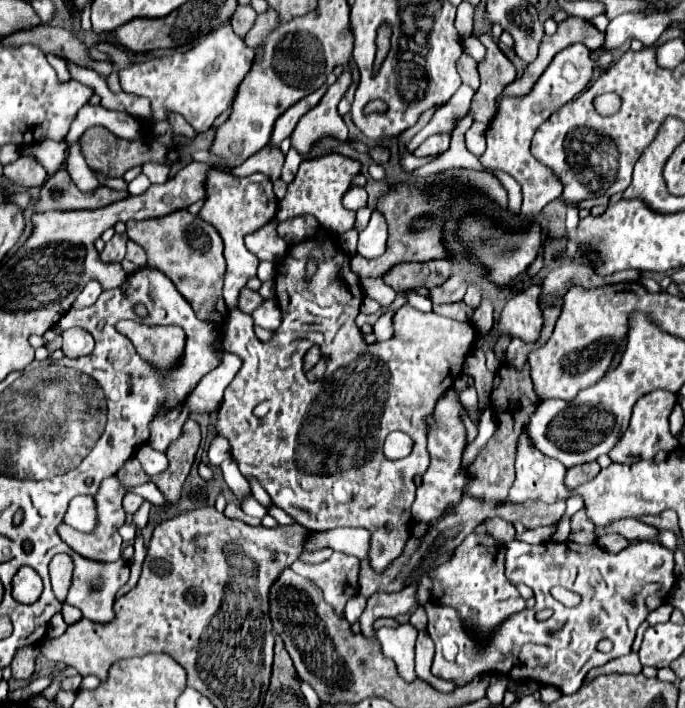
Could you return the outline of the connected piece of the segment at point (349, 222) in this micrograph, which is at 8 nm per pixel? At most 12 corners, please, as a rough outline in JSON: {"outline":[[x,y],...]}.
{"outline":[[305,158],[279,202],[277,220],[313,214],[335,236],[357,214],[341,196],[359,160]]}

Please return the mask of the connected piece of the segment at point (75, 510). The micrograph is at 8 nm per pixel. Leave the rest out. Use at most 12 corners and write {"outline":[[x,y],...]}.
{"outline":[[75,496],[65,524],[91,534],[97,528],[93,496]]}

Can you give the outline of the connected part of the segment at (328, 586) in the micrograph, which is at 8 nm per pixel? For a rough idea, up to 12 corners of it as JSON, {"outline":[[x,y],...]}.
{"outline":[[333,552],[321,564],[295,560],[291,568],[323,590],[345,616],[359,594],[357,556]]}

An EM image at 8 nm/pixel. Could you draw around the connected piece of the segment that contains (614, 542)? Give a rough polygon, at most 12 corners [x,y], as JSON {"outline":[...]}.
{"outline":[[610,533],[597,539],[597,544],[617,553],[630,542],[620,534]]}

